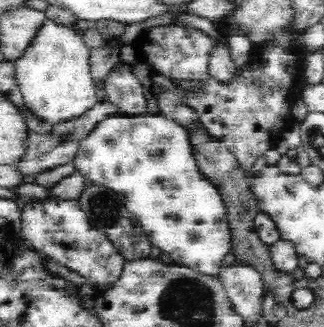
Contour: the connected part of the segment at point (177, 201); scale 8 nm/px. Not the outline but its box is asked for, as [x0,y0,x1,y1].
[74,112,232,275]

